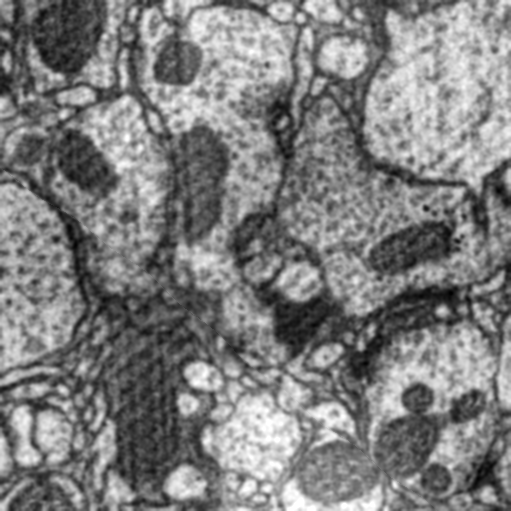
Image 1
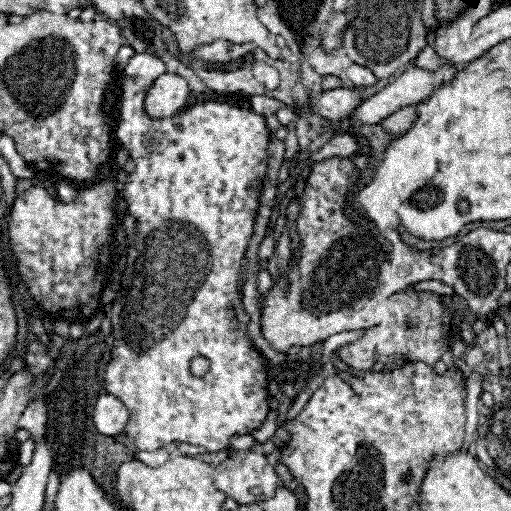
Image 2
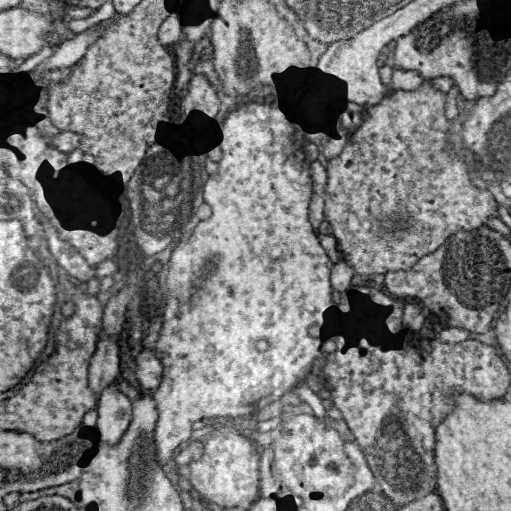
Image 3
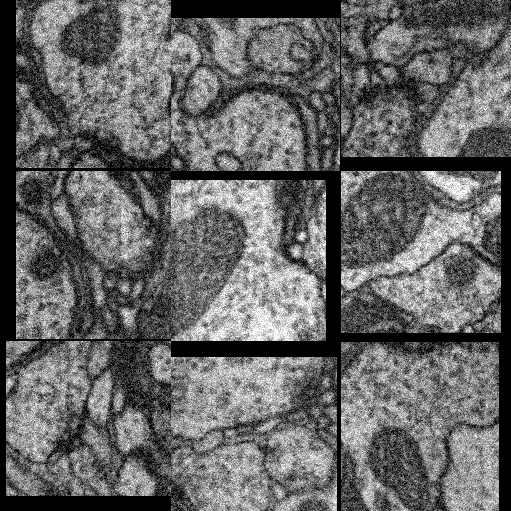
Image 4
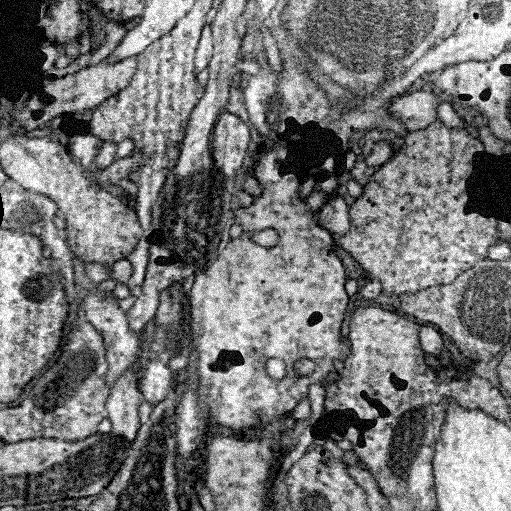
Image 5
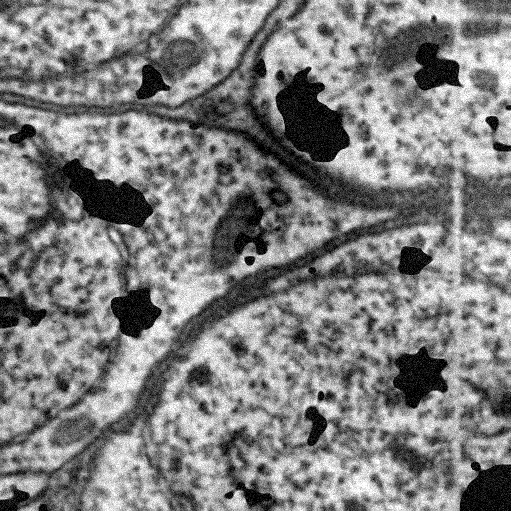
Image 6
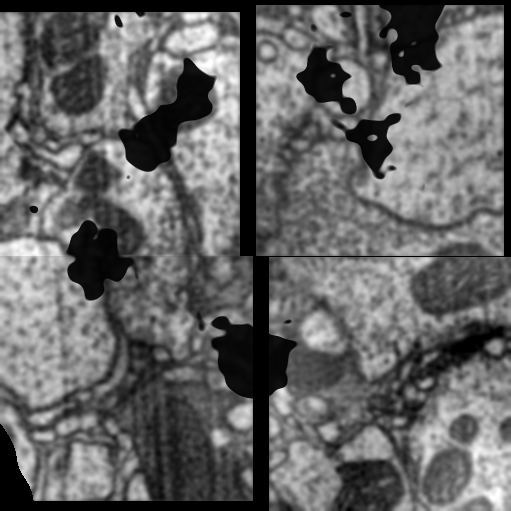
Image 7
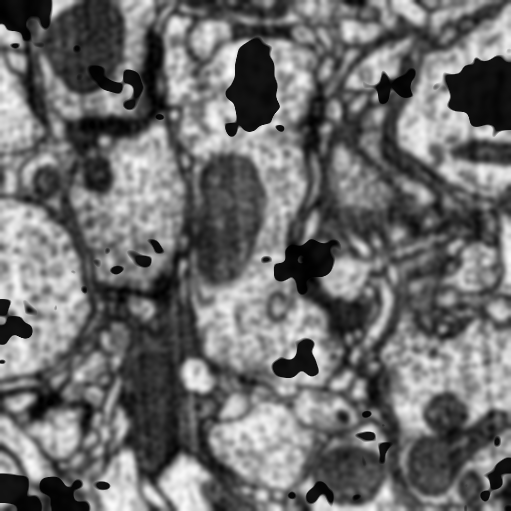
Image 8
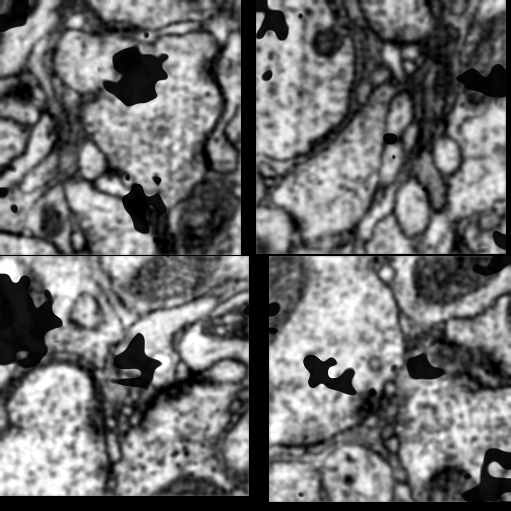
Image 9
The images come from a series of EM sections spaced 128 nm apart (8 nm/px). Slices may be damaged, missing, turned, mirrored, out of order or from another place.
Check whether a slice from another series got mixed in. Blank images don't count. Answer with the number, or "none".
6

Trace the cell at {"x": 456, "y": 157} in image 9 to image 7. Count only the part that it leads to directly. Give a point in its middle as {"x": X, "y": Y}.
{"x": 244, "y": 417}

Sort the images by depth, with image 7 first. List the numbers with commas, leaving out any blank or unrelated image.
7, 1, 8, 2, 4, 9, 3, 5

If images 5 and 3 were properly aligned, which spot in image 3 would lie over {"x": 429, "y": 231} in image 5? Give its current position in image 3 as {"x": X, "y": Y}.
{"x": 407, "y": 198}

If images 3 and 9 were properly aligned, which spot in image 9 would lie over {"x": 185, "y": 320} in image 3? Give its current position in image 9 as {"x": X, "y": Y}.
{"x": 481, "y": 100}

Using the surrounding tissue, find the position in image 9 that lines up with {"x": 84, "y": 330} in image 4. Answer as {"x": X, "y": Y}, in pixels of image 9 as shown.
{"x": 365, "y": 105}

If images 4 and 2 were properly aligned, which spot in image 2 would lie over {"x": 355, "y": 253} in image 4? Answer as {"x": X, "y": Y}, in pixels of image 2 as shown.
{"x": 318, "y": 303}

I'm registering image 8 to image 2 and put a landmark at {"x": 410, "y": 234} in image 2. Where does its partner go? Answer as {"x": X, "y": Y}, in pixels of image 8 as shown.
{"x": 465, "y": 184}

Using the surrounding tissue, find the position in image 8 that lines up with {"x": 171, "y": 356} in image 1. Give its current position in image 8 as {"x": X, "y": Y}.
{"x": 178, "y": 361}

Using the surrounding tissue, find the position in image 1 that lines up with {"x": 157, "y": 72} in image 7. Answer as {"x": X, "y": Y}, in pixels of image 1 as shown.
{"x": 149, "y": 26}

